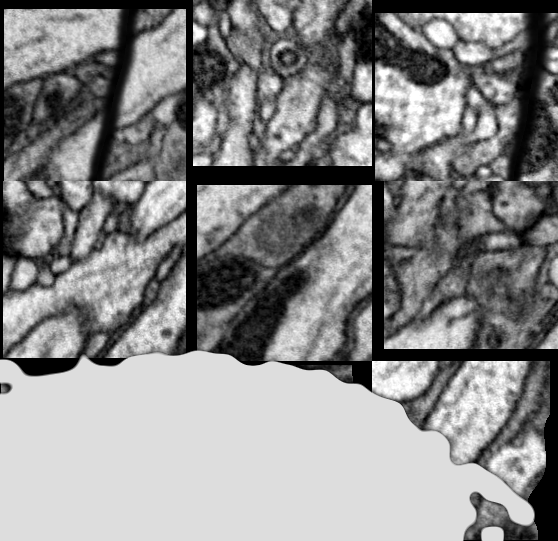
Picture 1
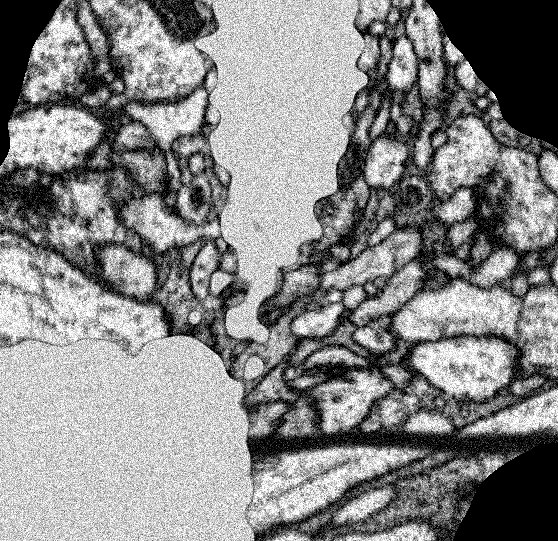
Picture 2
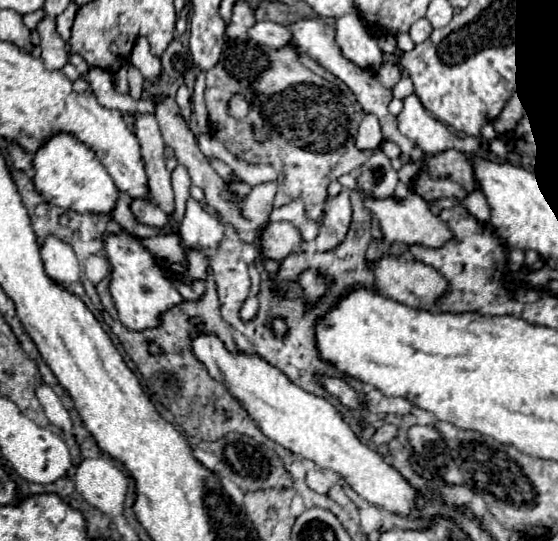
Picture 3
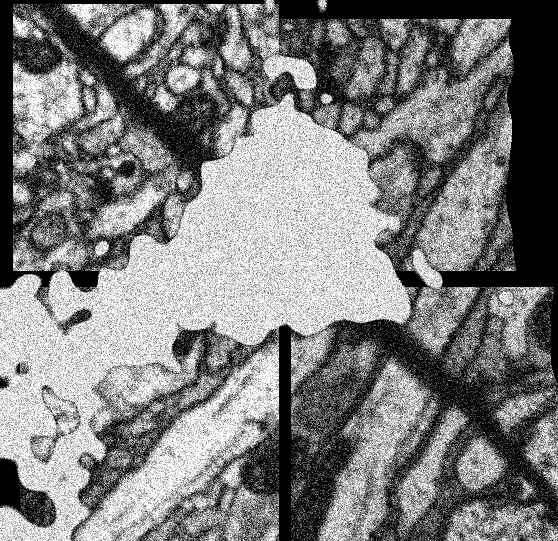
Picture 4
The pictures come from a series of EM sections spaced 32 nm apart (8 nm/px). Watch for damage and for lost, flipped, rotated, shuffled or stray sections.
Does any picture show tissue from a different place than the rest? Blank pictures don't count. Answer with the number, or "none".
none

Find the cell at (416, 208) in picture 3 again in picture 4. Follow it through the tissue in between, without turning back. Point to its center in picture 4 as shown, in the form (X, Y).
(120, 215)

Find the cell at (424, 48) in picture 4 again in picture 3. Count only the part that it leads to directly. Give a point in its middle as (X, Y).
(52, 51)

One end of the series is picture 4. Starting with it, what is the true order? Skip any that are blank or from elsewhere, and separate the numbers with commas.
4, 1, 2, 3

